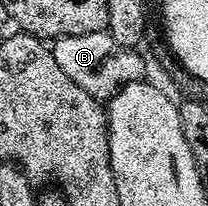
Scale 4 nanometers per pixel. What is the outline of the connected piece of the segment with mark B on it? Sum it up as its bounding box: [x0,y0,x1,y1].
[52,31,143,99]

